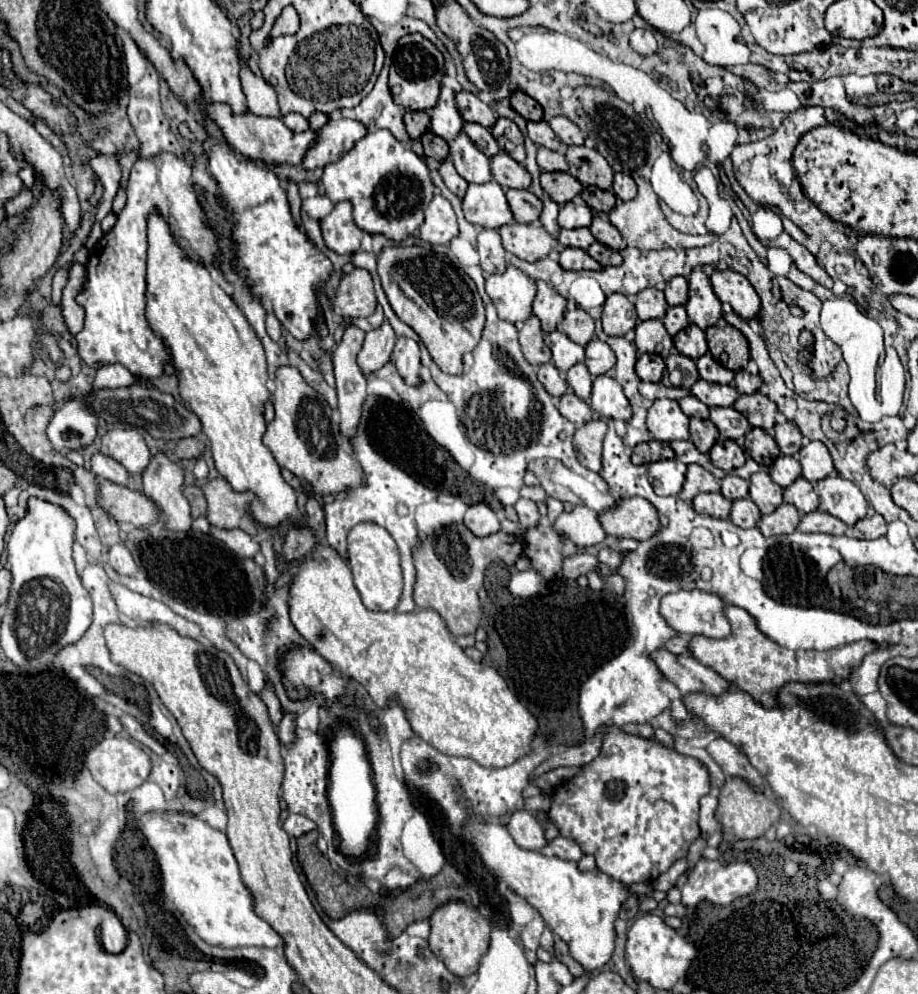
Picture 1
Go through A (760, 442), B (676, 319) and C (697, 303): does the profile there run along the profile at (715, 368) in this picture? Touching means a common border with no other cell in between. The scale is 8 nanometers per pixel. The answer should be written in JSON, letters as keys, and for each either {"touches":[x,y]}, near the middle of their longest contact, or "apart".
{"A":"apart","B":"apart","C":"apart"}

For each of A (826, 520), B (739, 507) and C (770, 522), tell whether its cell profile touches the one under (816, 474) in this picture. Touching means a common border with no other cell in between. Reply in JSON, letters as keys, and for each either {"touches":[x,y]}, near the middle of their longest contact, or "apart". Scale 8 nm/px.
{"A":"apart","B":"apart","C":"apart"}

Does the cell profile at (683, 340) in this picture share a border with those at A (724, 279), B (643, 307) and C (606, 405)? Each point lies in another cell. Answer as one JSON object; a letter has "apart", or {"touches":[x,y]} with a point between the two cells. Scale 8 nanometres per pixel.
{"A":"apart","B":"apart","C":"apart"}

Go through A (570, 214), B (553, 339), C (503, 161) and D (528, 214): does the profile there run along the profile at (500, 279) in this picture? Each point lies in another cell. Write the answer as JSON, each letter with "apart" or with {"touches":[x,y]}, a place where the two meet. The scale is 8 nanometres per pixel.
{"A":"apart","B":"apart","C":"apart","D":"apart"}

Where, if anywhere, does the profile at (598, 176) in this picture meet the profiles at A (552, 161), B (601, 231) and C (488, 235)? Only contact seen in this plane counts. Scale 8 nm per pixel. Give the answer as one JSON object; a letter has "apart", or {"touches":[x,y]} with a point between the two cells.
{"A":{"touches":[565,160]},"B":"apart","C":"apart"}

